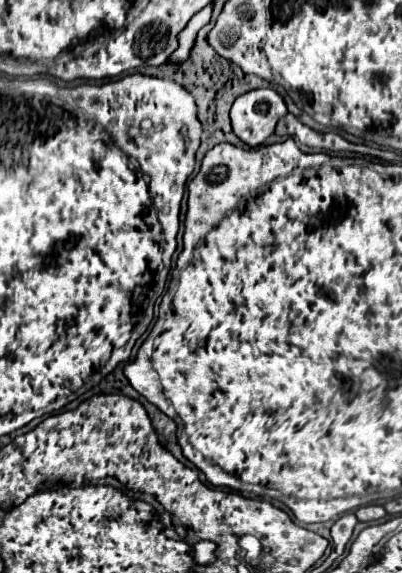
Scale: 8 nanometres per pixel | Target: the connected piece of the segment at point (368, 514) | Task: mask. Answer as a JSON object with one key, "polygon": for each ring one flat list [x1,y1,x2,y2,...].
{"polygon":[[369,504,369,506,361,506,355,516,363,522,373,522,373,520,381,520,385,516,385,508,381,504]]}

